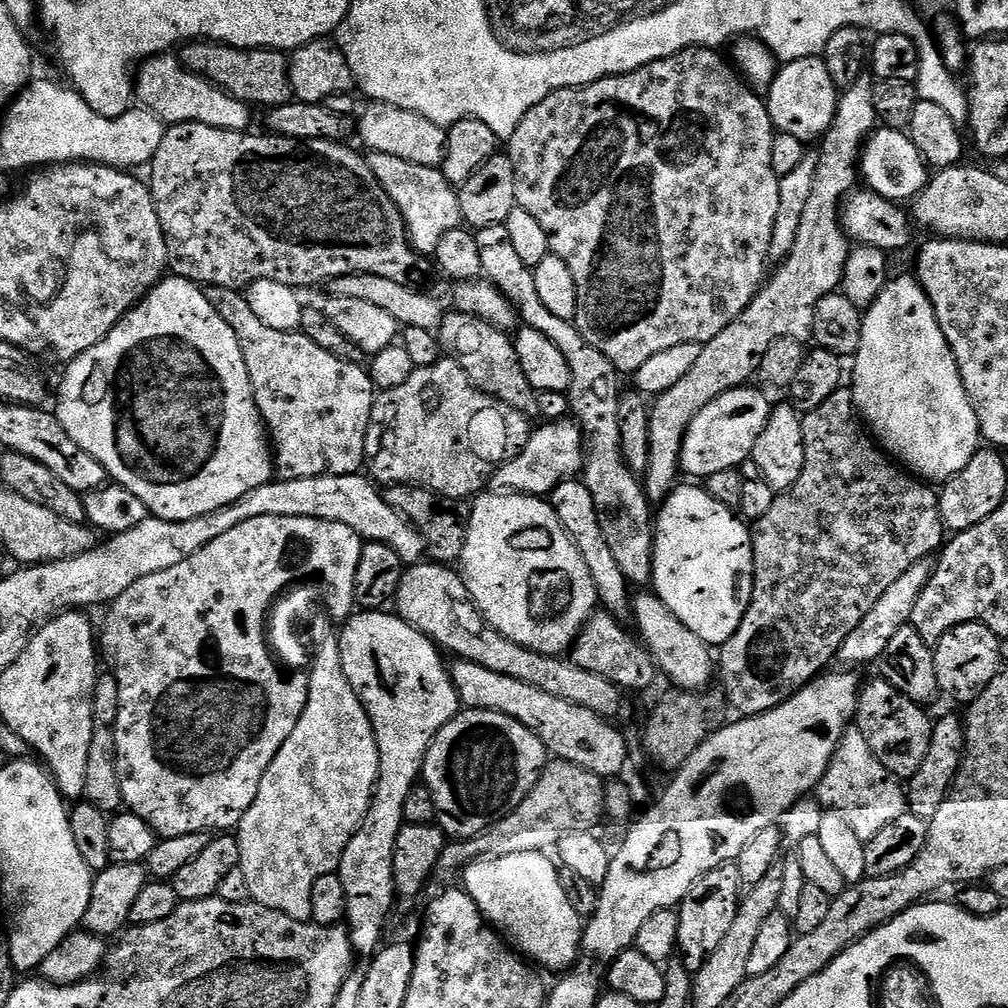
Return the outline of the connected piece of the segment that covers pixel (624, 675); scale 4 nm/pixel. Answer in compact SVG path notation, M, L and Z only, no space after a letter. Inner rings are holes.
M600 610L584 625L576 643L570 649L573 664L594 674L602 674L611 684L632 692L644 692L658 677L656 661L635 635L624 629L625 625L608 612Z

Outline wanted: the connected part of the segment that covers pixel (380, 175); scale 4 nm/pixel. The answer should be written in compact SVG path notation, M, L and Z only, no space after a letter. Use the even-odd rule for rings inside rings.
M373 151L367 153L366 159L386 194L390 194L394 206L398 206L408 228L408 241L417 252L435 253L438 242L442 242L450 230L461 227L459 191L445 178L440 168L414 166L414 162L406 162L406 158Z

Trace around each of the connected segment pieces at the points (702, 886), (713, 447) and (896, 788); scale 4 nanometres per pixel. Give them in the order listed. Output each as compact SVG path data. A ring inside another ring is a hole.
M735 863L723 864L721 868L710 870L686 894L686 898L678 906L678 952L682 963L689 972L695 973L718 950L718 946L726 939L734 914L738 914L738 906L742 899L742 885Z
M752 387L735 388L714 398L714 402L710 402L710 406L706 406L694 422L690 422L680 455L680 466L685 477L706 478L721 470L739 469L751 457L754 442L758 442L758 434L762 434L774 407L773 401L768 401L758 389Z
M855 730L845 732L840 739L826 774L814 789L814 796L825 804L825 809L841 812L846 822L850 822L850 830L854 830L854 834L858 834L858 838L865 842L874 838L878 830L883 830L890 826L890 822L906 814L905 785L892 776L882 762L878 762L866 738L862 738L862 734Z

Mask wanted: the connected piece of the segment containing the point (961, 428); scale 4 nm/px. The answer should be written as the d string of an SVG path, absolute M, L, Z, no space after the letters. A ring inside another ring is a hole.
M915 275L900 276L897 280L895 277L889 279L882 294L878 294L863 317L862 346L854 357L856 365L850 368L850 391L857 413L874 433L879 447L901 465L908 464L904 466L909 473L924 482L950 479L966 466L966 462L970 462L977 448L981 447L982 437L972 399L966 394L956 359L942 334L942 326L938 326L930 298L926 298Z

